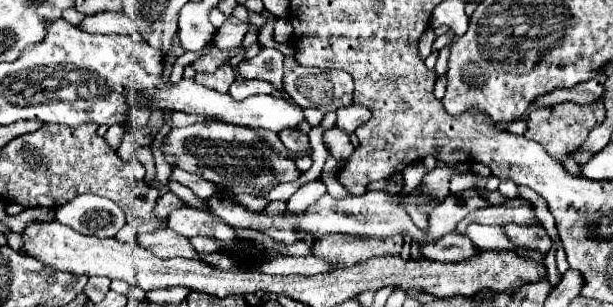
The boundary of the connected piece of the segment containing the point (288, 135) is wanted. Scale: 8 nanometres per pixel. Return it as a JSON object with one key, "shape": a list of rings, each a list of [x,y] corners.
{"shape":[[[282,130],[280,134],[280,140],[284,142],[284,146],[292,152],[298,152],[298,150],[308,150],[310,148],[310,142],[308,142],[308,136],[300,130]]]}

